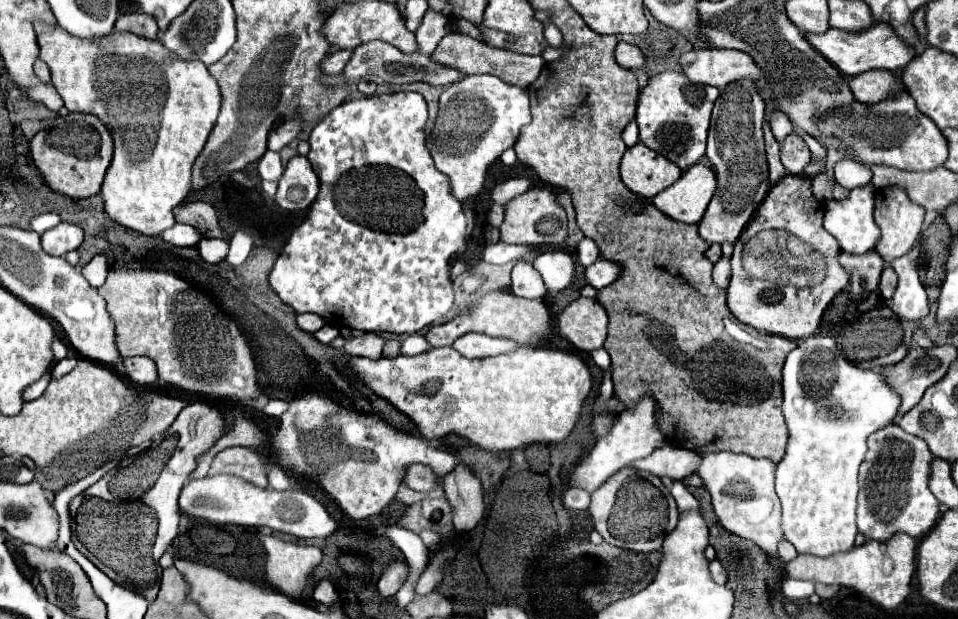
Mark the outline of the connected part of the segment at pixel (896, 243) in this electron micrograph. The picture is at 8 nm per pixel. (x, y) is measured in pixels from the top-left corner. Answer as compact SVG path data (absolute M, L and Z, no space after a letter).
M888 186L888 188L876 190L874 220L876 220L876 224L878 224L880 230L882 230L882 240L878 242L876 252L878 252L886 262L890 262L890 260L894 260L894 258L904 256L904 254L914 246L914 242L918 240L918 234L920 234L922 222L924 222L924 210L908 198L908 194L906 194L904 188L900 188L900 186Z

